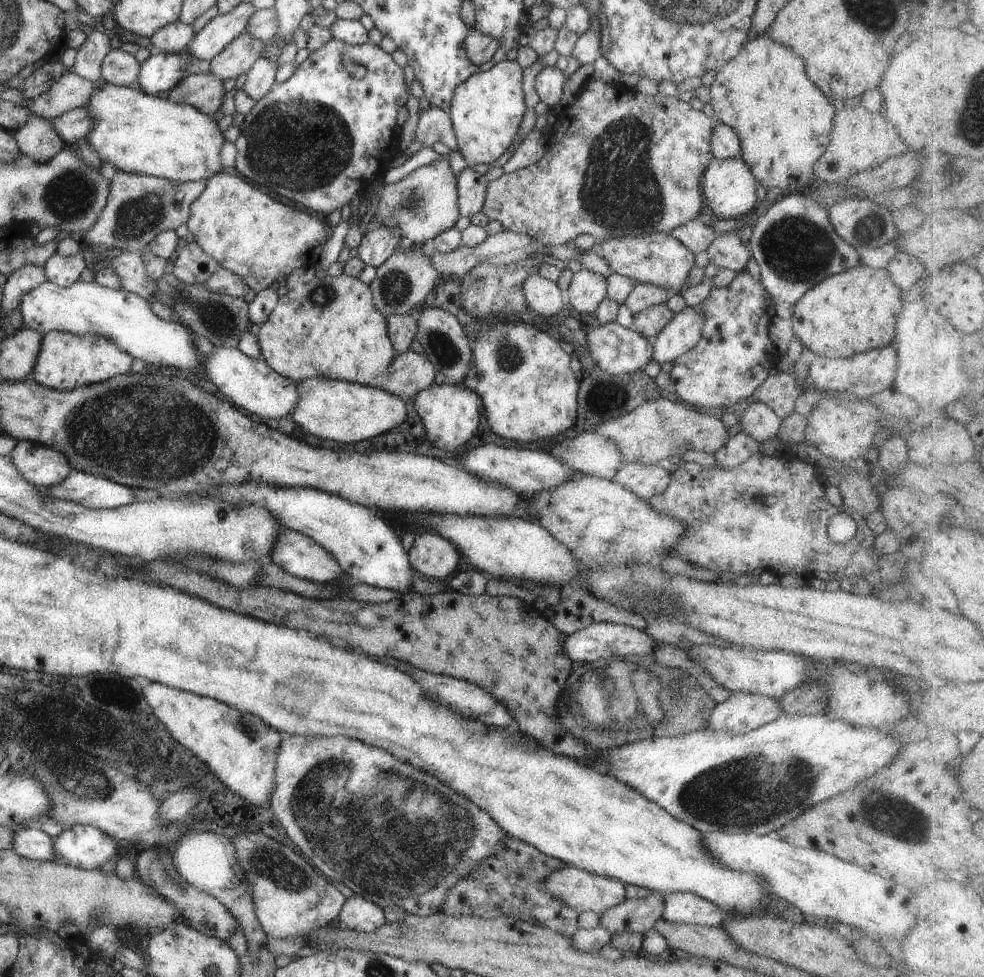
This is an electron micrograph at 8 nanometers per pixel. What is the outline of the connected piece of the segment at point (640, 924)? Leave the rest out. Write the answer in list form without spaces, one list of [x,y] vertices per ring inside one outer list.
[[[653,891],[652,896],[643,899],[625,899],[600,917],[600,927],[612,934],[622,931],[644,934],[661,918],[664,899],[660,892]]]

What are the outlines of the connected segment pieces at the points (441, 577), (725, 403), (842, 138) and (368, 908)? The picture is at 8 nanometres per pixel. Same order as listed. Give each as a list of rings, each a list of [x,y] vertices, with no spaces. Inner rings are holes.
[[[430,532],[416,536],[407,555],[417,575],[442,582],[454,576],[465,565],[449,540]]]
[[[746,270],[737,273],[736,278],[728,286],[711,289],[707,298],[700,304],[701,315],[705,316],[701,339],[694,348],[673,360],[674,366],[669,372],[672,389],[684,403],[702,411],[717,408],[725,410],[728,406],[734,406],[752,396],[762,382],[771,375],[771,370],[780,360],[780,350],[774,346],[769,337],[771,317],[766,308],[770,298],[762,283],[754,280]]]
[[[859,106],[843,107],[837,110],[833,118],[831,130],[832,140],[825,153],[813,164],[813,183],[840,182],[852,178],[856,173],[874,168],[889,158],[906,153],[909,148],[900,140],[896,128],[888,122],[879,112],[873,113]]]
[[[349,897],[344,901],[339,912],[339,922],[344,928],[354,929],[363,933],[378,930],[386,923],[383,908],[380,908],[369,897]]]

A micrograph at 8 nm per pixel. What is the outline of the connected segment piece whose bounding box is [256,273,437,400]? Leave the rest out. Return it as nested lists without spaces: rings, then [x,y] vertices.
[[[344,273],[337,276],[327,275],[324,278],[316,277],[308,284],[298,286],[280,296],[266,322],[257,326],[256,333],[262,356],[272,370],[291,378],[295,383],[305,378],[338,379],[378,387],[406,400],[435,382],[437,370],[433,361],[424,353],[418,354],[412,350],[397,353],[393,349],[392,341],[387,335],[387,317],[376,308],[370,285],[358,277]]]

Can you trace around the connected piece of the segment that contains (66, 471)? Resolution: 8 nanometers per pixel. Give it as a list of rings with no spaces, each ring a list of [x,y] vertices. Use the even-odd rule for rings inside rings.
[[[30,439],[21,440],[8,456],[16,470],[38,488],[54,486],[73,471],[64,453]]]

